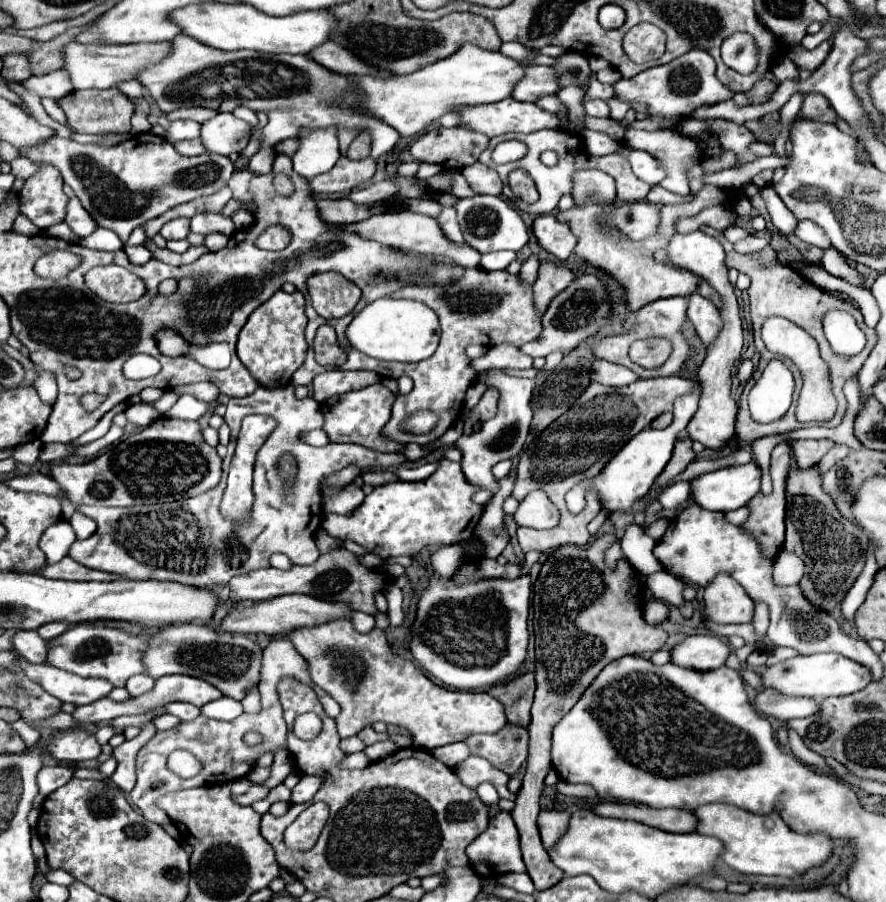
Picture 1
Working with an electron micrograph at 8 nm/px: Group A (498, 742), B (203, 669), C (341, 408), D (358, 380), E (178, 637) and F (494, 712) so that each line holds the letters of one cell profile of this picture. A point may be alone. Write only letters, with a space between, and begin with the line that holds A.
A
B E
C
D
F

